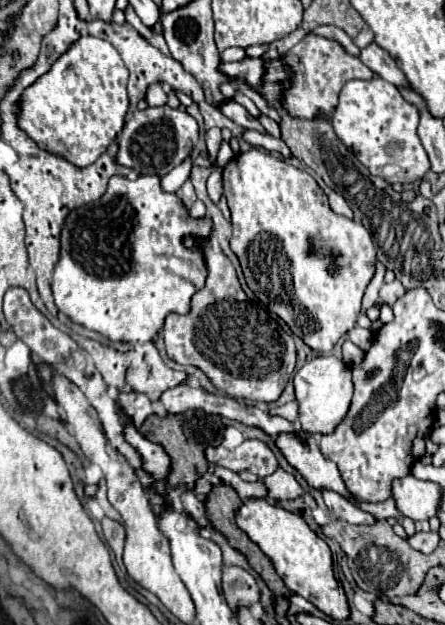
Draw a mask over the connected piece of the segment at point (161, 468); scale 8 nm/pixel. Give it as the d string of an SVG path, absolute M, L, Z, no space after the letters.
M122 417L126 423L126 431L124 437L126 441L136 447L144 459L144 467L146 471L150 471L156 477L156 489L158 493L164 493L164 485L166 485L166 475L170 469L170 457L166 455L166 451L162 451L162 447L158 447L156 443L150 443L146 437L142 437L138 433L138 429L130 423L130 417Z

